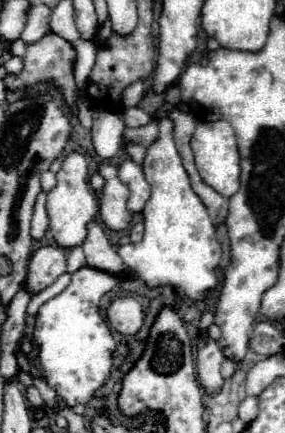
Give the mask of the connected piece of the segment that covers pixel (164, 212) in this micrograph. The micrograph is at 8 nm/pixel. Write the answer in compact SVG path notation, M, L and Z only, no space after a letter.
M168 117L160 119L158 139L148 147L144 163L144 175L150 183L150 199L144 207L144 239L140 243L128 243L118 247L118 255L126 267L136 271L150 287L172 285L178 287L192 301L204 299L208 289L212 289L216 279L216 267L220 263L222 251L216 241L216 227L200 201L192 191L188 173L182 165L182 157L172 139L172 121Z

